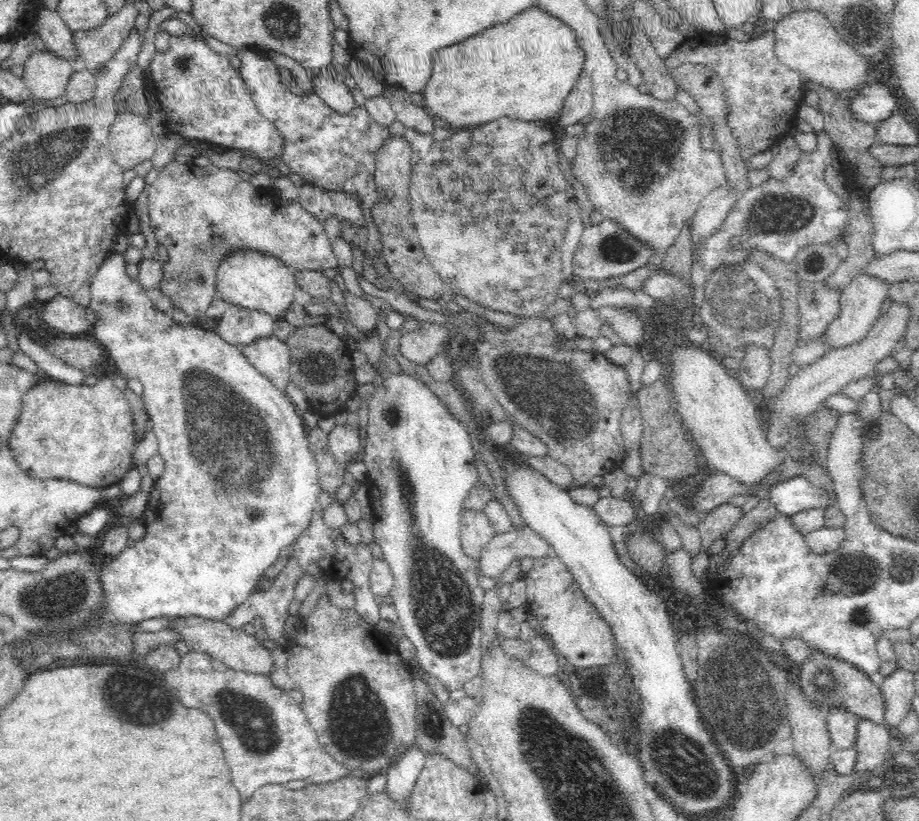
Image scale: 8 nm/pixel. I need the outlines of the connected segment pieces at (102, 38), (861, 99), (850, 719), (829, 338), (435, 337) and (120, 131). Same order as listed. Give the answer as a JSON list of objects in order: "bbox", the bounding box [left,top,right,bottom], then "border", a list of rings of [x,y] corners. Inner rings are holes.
[{"bbox":[72,2,140,75],"border":[[[130,2],[100,27],[87,31],[73,31],[72,42],[81,58],[75,59],[76,66],[85,67],[96,75],[102,64],[106,64],[128,36],[140,13]]]},{"bbox":[851,84,898,123],"border":[[[884,84],[866,85],[854,98],[851,98],[851,110],[856,120],[862,122],[879,123],[890,118],[896,108],[898,108],[896,98]]]},{"bbox":[825,708,858,750],"border":[[[830,708],[825,715],[831,744],[836,750],[855,746],[858,718],[843,708]]]},{"bbox":[825,272,890,350],"border":[[[864,272],[852,278],[850,284],[841,292],[839,314],[832,319],[825,330],[825,342],[829,344],[830,350],[842,349],[854,342],[860,342],[868,334],[868,330],[880,316],[882,302],[889,296],[890,285],[888,281]]]},{"bbox":[400,321,449,367],"border":[[[421,321],[418,330],[401,334],[400,354],[410,363],[424,367],[443,352],[449,335],[444,325]]]},{"bbox":[109,112,158,170],"border":[[[119,112],[109,132],[111,156],[125,170],[150,161],[158,148],[158,141],[152,134],[146,117],[132,112]]]}]

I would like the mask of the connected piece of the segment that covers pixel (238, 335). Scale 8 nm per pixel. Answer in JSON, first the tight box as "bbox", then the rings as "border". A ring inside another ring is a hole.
{"bbox":[215,304,276,348],"border":[[[229,304],[215,328],[216,334],[236,348],[273,335],[276,318],[259,310]]]}

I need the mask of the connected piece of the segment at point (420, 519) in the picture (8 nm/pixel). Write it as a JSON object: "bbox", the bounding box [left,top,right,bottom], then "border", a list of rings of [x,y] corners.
{"bbox":[361,370,487,692],"border":[[[403,370],[397,374],[387,373],[382,384],[376,388],[366,416],[368,416],[367,424],[361,430],[363,441],[362,460],[367,468],[366,483],[369,487],[370,503],[372,503],[373,540],[382,549],[383,558],[389,564],[393,574],[395,583],[392,587],[391,596],[399,618],[400,628],[404,631],[406,639],[411,641],[416,649],[413,666],[421,667],[429,676],[435,676],[445,690],[452,692],[463,687],[468,680],[472,680],[478,672],[478,666],[482,665],[482,658],[480,658],[482,649],[480,648],[483,645],[483,637],[482,627],[480,627],[480,614],[487,590],[480,587],[478,583],[478,561],[470,558],[462,550],[462,543],[458,536],[464,500],[468,497],[470,490],[476,486],[475,484],[480,481],[476,461],[474,460],[476,453],[470,443],[468,428],[452,416],[446,406],[429,390],[422,380],[415,380]]]}

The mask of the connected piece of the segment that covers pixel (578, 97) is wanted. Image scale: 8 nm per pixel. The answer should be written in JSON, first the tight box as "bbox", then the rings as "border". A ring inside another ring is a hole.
{"bbox":[556,72,592,126],"border":[[[583,72],[579,74],[574,88],[566,97],[563,107],[556,116],[556,125],[570,126],[585,121],[592,110],[592,79]]]}

